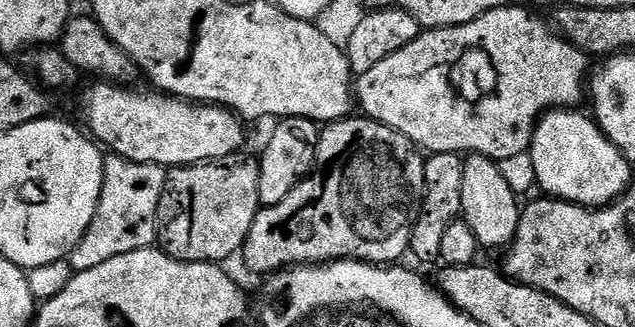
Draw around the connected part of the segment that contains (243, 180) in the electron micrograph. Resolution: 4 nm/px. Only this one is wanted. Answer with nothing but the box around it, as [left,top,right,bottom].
[157,153,262,264]

